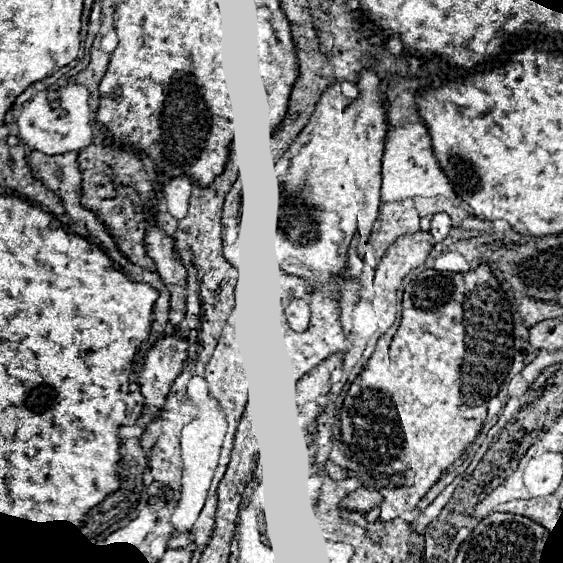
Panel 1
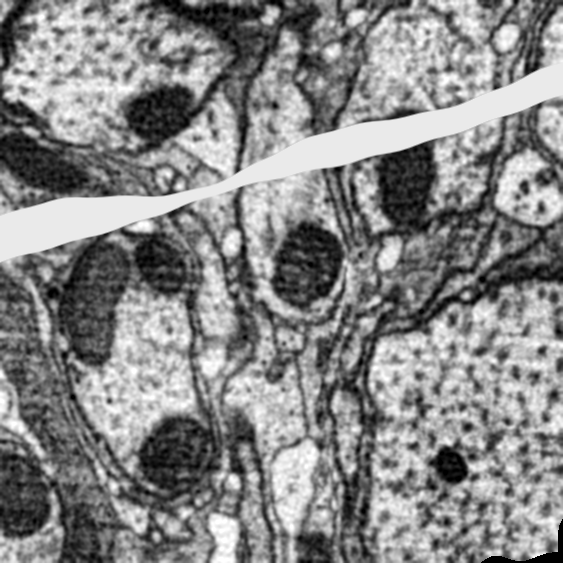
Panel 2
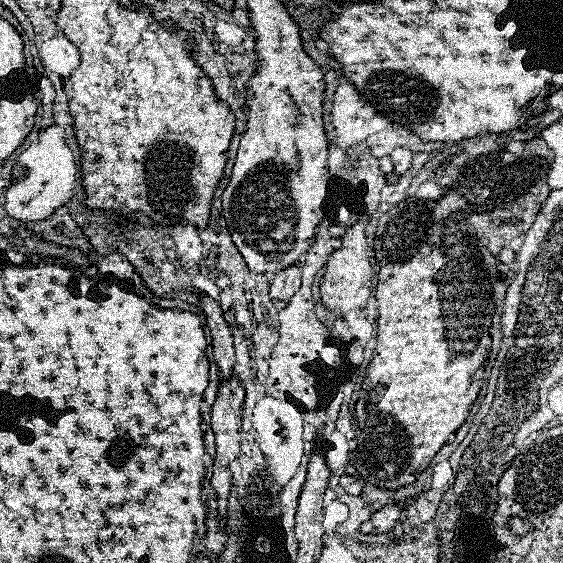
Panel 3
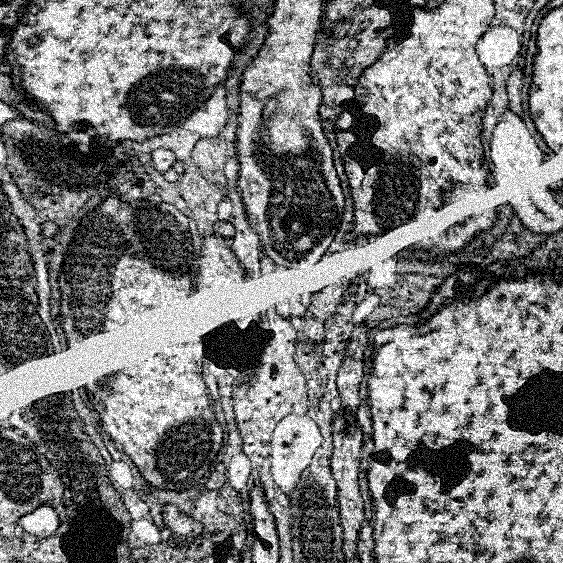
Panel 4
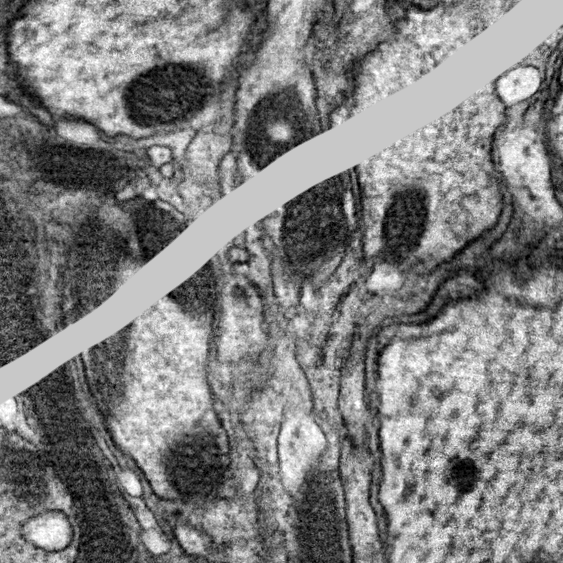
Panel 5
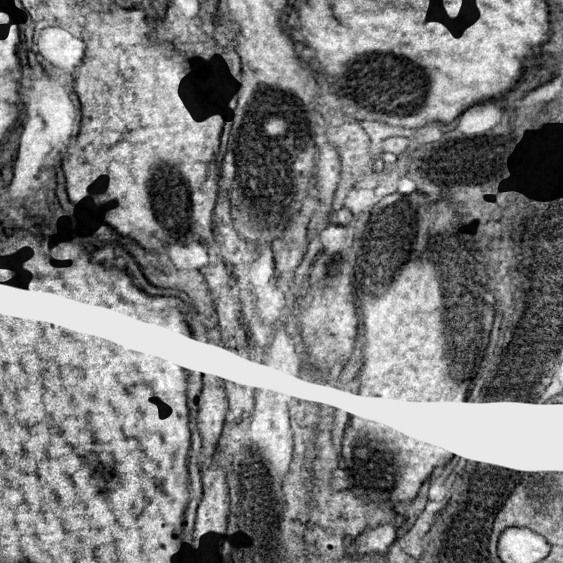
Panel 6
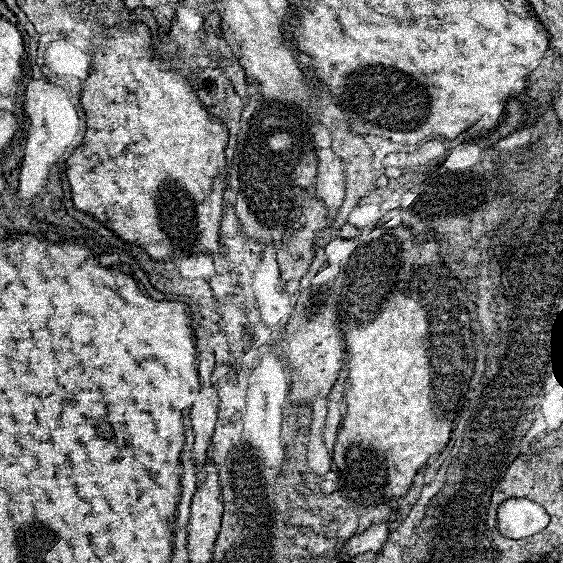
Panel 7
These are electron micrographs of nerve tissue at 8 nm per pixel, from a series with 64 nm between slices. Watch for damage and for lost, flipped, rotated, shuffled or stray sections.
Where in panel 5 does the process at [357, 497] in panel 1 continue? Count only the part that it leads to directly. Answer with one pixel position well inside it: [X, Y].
[193, 543]

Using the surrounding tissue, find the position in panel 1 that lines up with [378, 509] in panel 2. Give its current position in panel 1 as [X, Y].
[97, 457]

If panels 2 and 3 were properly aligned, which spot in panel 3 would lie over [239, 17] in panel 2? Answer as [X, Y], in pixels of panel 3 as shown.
[326, 4]

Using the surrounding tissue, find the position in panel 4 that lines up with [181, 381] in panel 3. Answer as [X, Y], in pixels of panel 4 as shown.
[391, 400]

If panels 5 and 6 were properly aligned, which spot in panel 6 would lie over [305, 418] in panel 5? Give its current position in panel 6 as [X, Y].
[263, 415]

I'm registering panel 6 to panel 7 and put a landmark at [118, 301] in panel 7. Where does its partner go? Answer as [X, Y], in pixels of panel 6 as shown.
[112, 297]

